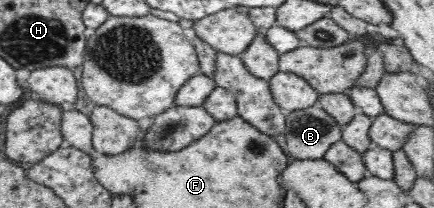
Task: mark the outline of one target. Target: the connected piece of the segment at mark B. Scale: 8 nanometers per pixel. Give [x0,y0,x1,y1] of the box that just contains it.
[286,101,343,159]

